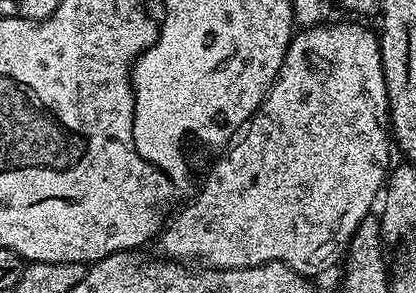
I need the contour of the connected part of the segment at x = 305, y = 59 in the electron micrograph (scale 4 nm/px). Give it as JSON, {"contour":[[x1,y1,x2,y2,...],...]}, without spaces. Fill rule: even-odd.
{"contour":[[330,21,317,27,307,27,299,30,291,38,284,57,284,65,280,65,280,73,272,89,266,94,266,100,258,106,258,111,251,117,248,126,241,132,240,138,229,148,230,153,209,168,214,172,210,183,202,183,197,199,191,198,185,204,187,207,174,220,171,218,157,236,156,244,158,243,159,249,162,250,159,252,165,258,171,261,199,259,197,261,199,264,218,267,222,271,255,267,265,263,285,263,296,273,314,277,317,271,324,270,337,255,339,258,340,252,356,233,360,221,364,221,371,214,370,206,373,205,377,195,379,198,392,167,392,162,390,163,392,139,388,134,388,104,386,78,382,72,382,49,379,36,375,32,373,35,368,28,361,27,358,23,334,22]]}

